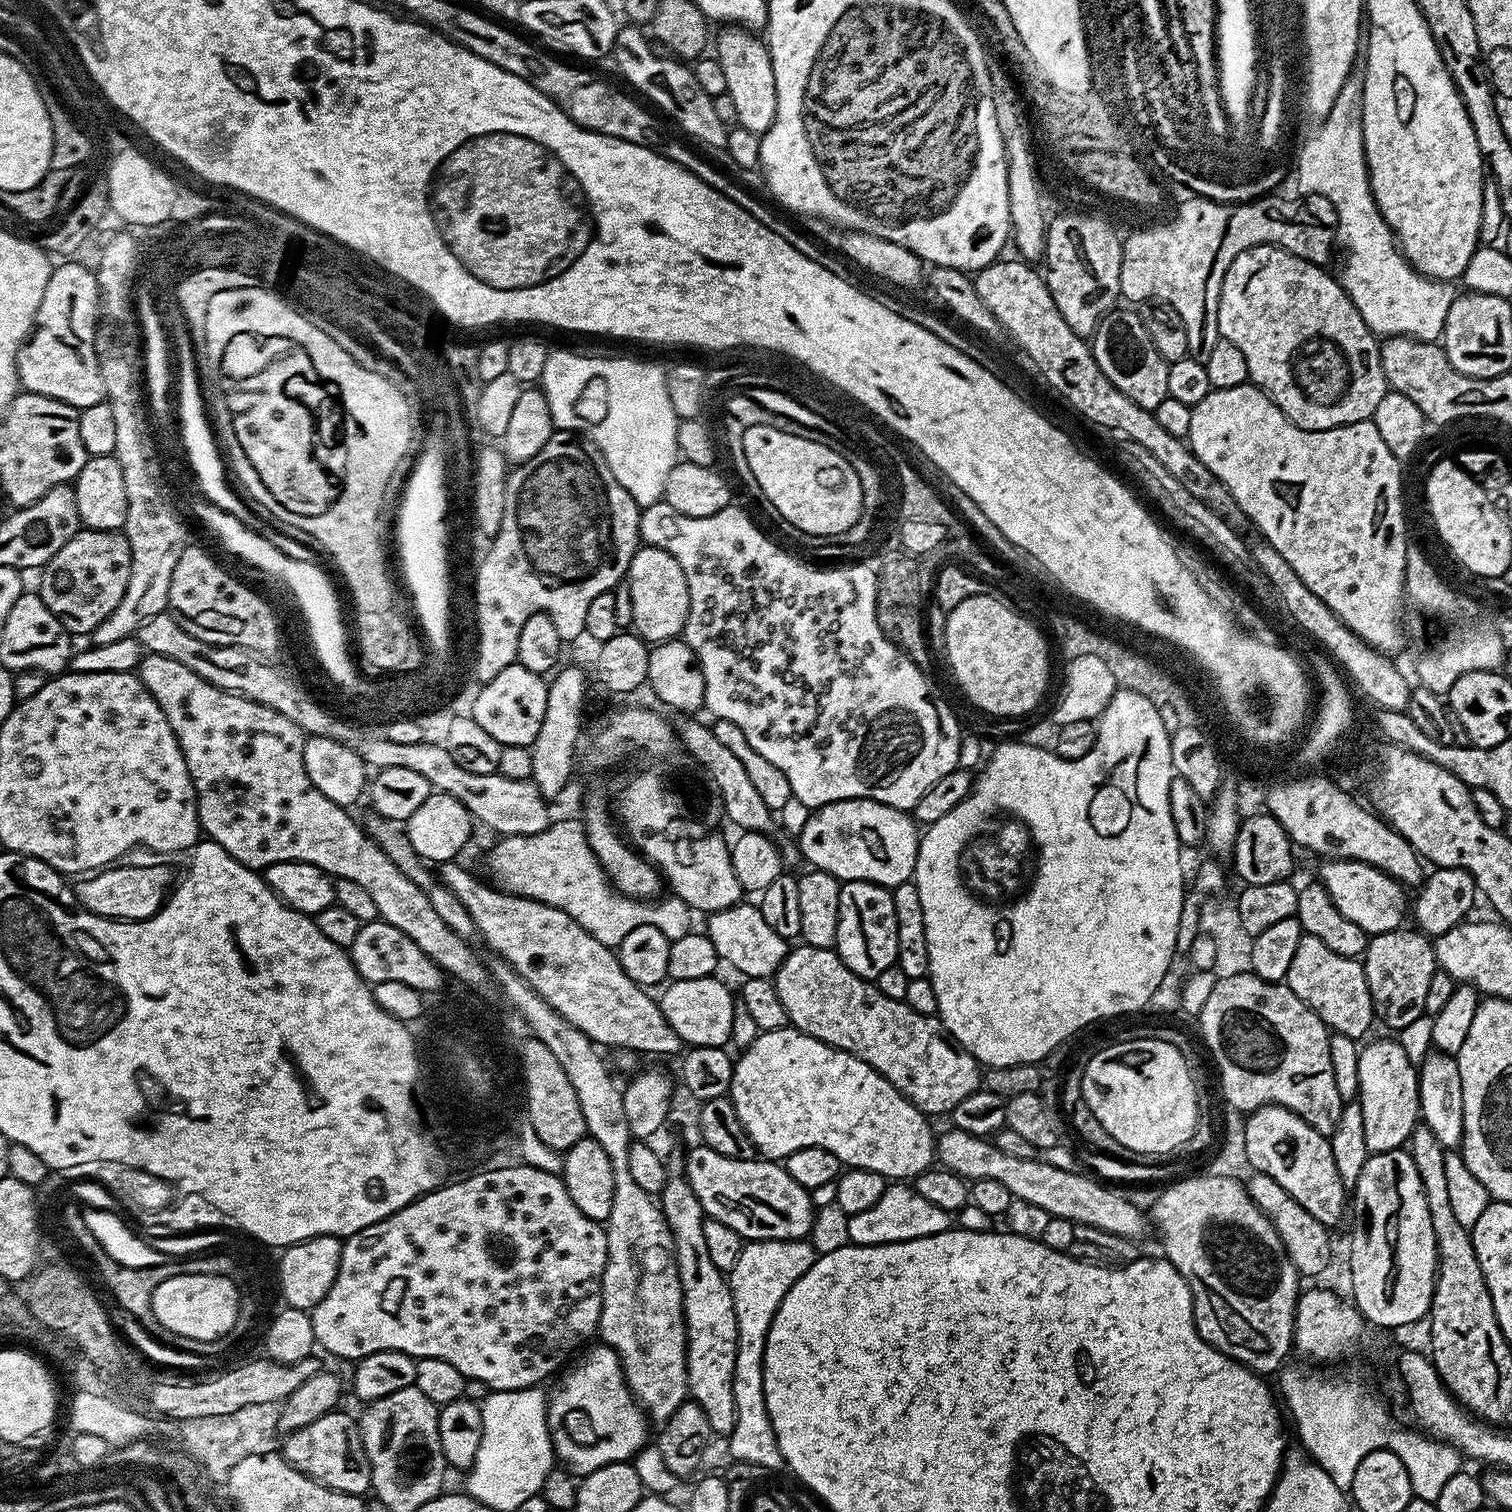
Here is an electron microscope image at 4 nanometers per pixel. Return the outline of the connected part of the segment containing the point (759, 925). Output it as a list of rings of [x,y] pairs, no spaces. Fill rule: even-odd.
[[[741,902],[733,908],[721,912],[711,913],[707,917],[708,928],[706,934],[710,942],[714,942],[714,950],[720,955],[721,961],[729,964],[736,972],[741,972],[741,977],[767,976],[775,977],[776,971],[788,957],[790,951],[789,941],[777,934],[762,918],[759,907],[755,903]]]

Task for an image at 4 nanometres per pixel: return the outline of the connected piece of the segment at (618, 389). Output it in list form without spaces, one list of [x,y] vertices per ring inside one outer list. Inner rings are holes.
[[[552,350],[546,358],[546,370],[542,370],[538,381],[550,406],[553,425],[565,432],[587,437],[606,458],[614,478],[641,509],[661,503],[666,477],[678,463],[678,417],[674,414],[674,406],[670,406],[670,394],[666,394],[664,374],[663,367],[643,364],[640,360],[603,360],[600,356],[579,356],[576,352]]]

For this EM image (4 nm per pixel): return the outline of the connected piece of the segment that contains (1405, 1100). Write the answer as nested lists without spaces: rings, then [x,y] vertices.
[[[1376,1040],[1368,1045],[1365,1043],[1358,1058],[1358,1082],[1360,1083],[1358,1103],[1362,1106],[1369,1153],[1403,1149],[1411,1141],[1412,1132],[1420,1120],[1420,1077],[1414,1060],[1412,1064],[1407,1050],[1396,1040]]]

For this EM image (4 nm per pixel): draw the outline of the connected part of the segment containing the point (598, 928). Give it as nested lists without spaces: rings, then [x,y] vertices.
[[[579,819],[560,820],[557,824],[555,821],[549,823],[544,832],[505,836],[497,841],[488,856],[488,864],[497,880],[495,883],[503,891],[560,908],[607,948],[619,949],[622,938],[626,938],[630,930],[638,930],[638,926],[647,924],[662,930],[670,942],[686,938],[686,934],[693,931],[693,910],[675,894],[649,902],[619,892],[604,873],[604,867],[598,862]]]

